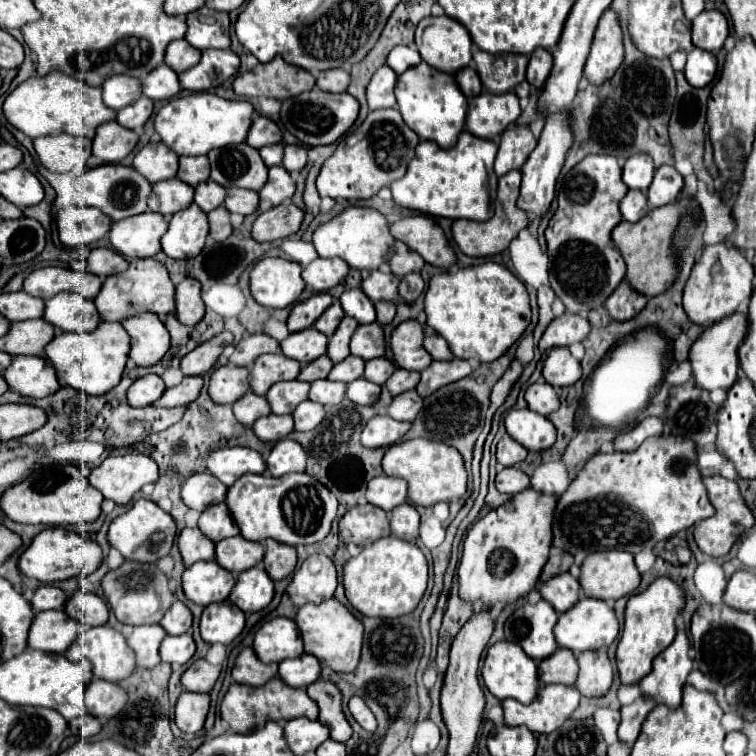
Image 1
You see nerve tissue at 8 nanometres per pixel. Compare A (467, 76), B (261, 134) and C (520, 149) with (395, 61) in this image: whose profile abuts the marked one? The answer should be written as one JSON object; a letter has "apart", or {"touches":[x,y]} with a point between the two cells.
{"A":"apart","B":"apart","C":"apart"}

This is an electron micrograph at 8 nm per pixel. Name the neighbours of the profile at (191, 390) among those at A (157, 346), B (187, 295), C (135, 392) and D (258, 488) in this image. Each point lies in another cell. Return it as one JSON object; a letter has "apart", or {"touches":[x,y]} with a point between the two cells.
{"A":"apart","B":"apart","C":{"touches":[158,397]},"D":"apart"}

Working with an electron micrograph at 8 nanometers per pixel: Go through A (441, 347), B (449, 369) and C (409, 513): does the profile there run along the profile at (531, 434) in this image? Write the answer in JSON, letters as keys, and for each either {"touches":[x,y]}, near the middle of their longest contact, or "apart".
{"A":"apart","B":"apart","C":"apart"}

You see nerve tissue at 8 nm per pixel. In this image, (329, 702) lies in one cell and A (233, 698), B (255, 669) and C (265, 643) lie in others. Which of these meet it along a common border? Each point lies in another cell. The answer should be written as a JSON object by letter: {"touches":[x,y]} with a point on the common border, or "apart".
{"A":{"touches":[314,700]},"B":"apart","C":"apart"}

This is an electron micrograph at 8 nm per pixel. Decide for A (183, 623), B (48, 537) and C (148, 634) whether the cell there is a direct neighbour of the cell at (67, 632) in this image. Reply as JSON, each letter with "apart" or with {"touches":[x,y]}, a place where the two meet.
{"A":"apart","B":"apart","C":"apart"}

